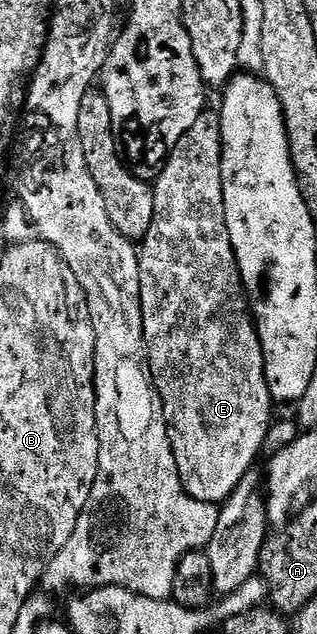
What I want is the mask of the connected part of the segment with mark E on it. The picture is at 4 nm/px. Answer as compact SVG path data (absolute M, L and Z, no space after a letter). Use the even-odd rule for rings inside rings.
M205 111L200 117L196 119L196 124L192 125L188 132L184 133L184 137L177 142L176 146L170 151L164 166L157 172L158 183L153 184L154 189L154 220L152 221L152 229L148 229L145 239L141 240L140 250L138 252L138 268L140 269L140 297L146 295L146 312L142 315L150 315L150 323L142 323L142 336L144 341L150 339L150 344L146 346L146 361L150 378L154 384L154 390L157 398L160 400L160 415L166 425L166 435L171 437L174 435L174 442L171 443L172 447L178 447L178 456L176 456L176 469L182 467L180 473L180 481L184 485L184 489L192 497L196 497L196 501L204 501L205 503L213 503L215 505L222 505L226 499L237 489L241 483L241 478L244 477L248 471L255 466L258 462L258 454L262 451L262 446L266 443L266 434L270 431L270 407L272 408L272 400L270 398L270 390L268 389L268 381L266 380L266 366L264 365L264 353L262 346L258 340L258 329L254 326L254 317L250 309L250 300L246 297L246 286L242 283L242 274L238 268L238 262L234 256L232 249L232 241L228 237L228 225L226 224L226 214L224 213L224 193L222 192L222 122L221 116L212 111Z

